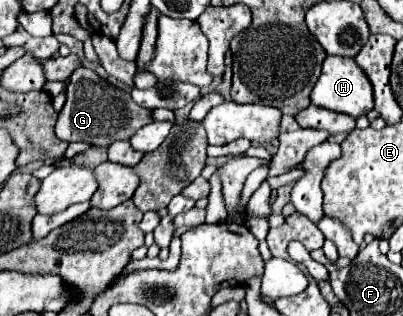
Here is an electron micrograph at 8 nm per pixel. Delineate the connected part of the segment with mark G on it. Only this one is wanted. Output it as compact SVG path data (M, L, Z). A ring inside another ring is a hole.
M77 68L67 86L67 102L59 112L55 134L65 142L89 142L93 146L109 146L117 140L129 140L141 126L151 122L151 112L137 106L127 92L117 90L89 68Z

